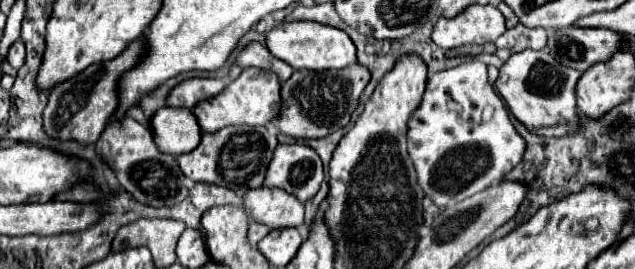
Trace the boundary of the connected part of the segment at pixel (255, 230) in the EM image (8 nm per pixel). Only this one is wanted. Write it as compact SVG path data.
M249 219L249 243L251 245L257 245L267 233L269 233L269 229L263 227L263 223L255 223L253 219Z

